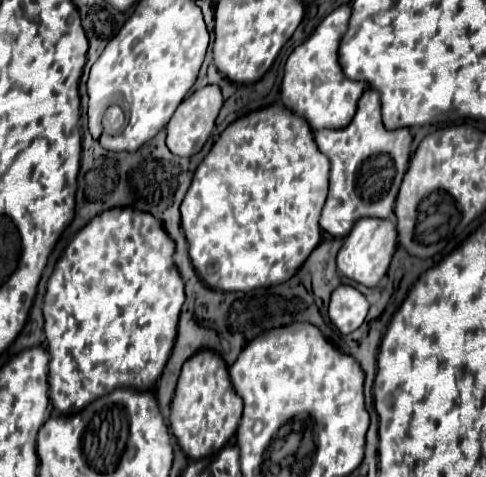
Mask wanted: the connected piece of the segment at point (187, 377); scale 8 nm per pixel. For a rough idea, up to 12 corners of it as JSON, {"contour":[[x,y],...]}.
{"contour":[[224,359],[184,363],[170,429],[190,459],[234,437],[242,399]]}

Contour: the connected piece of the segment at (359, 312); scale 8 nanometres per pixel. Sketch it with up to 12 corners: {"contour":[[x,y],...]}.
{"contour":[[360,291],[332,293],[330,321],[348,335],[364,323],[370,305]]}

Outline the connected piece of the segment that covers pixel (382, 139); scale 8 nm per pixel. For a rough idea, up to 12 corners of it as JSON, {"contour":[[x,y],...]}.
{"contour":[[366,89],[352,123],[314,133],[330,159],[320,227],[388,219],[412,135]]}

